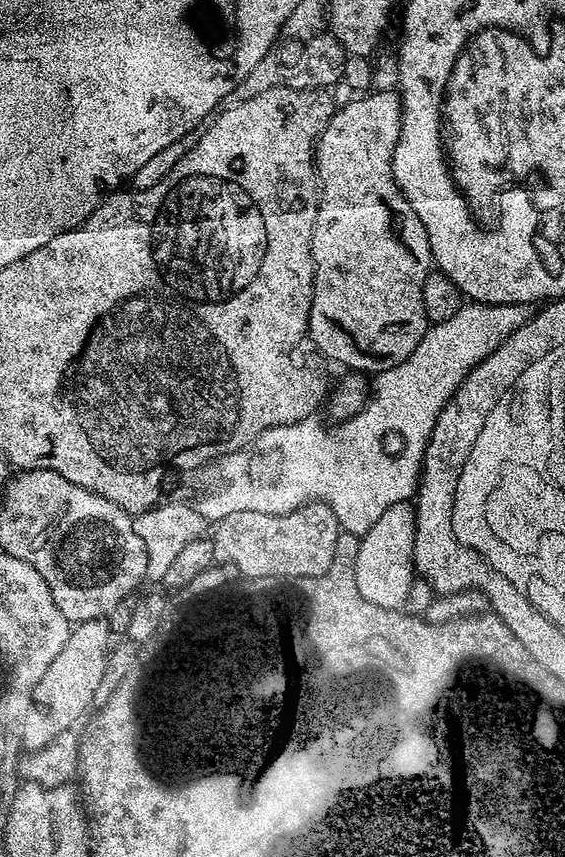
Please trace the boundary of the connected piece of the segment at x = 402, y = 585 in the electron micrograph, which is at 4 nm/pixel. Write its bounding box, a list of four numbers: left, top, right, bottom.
[352,503,416,604]

